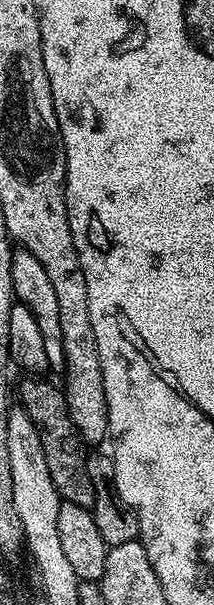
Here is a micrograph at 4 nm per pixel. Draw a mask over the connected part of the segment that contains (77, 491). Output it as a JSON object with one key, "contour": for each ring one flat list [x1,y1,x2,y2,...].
{"contour":[[27,377,23,384,18,384,17,399,29,421,41,437,41,449,45,449,45,462,49,465,49,477,57,489,60,500,67,500,85,508,94,508,95,486,89,477,87,468,88,448,80,439,73,421,69,417,67,400,58,386,46,383,43,377]]}

